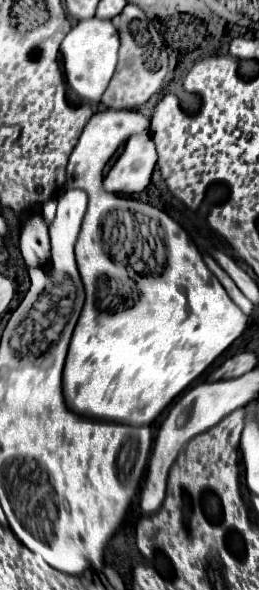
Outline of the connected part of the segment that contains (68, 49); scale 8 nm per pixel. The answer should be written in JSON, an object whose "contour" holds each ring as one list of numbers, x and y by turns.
{"contour":[[89,18,77,22,69,30,69,34,61,42,61,56,63,56,63,70,67,84,83,98,89,102,99,102,101,94,105,92,117,64,117,48,119,48,119,34,111,20,101,20,101,18]]}

